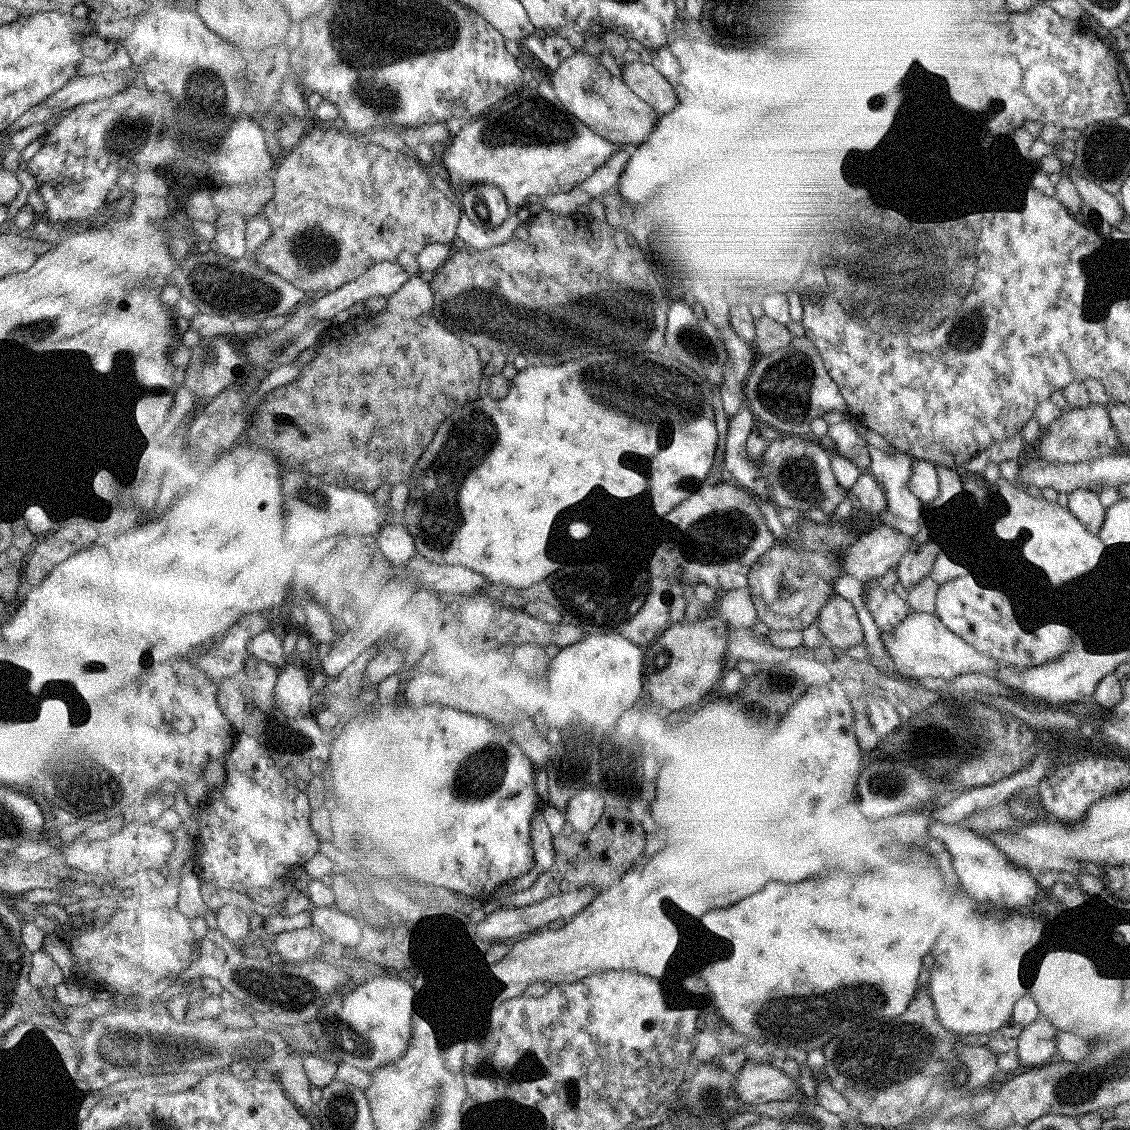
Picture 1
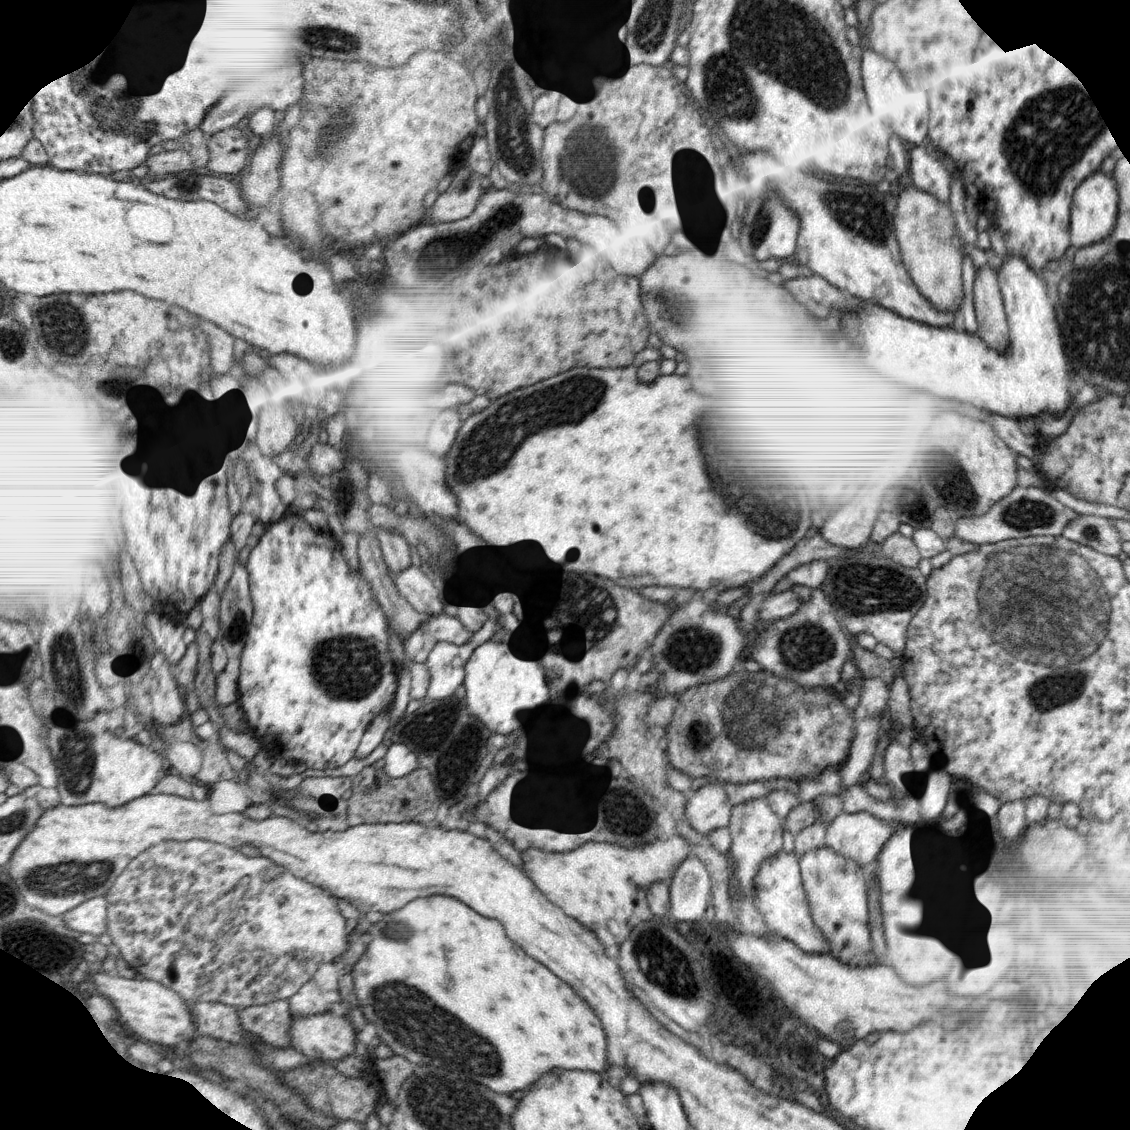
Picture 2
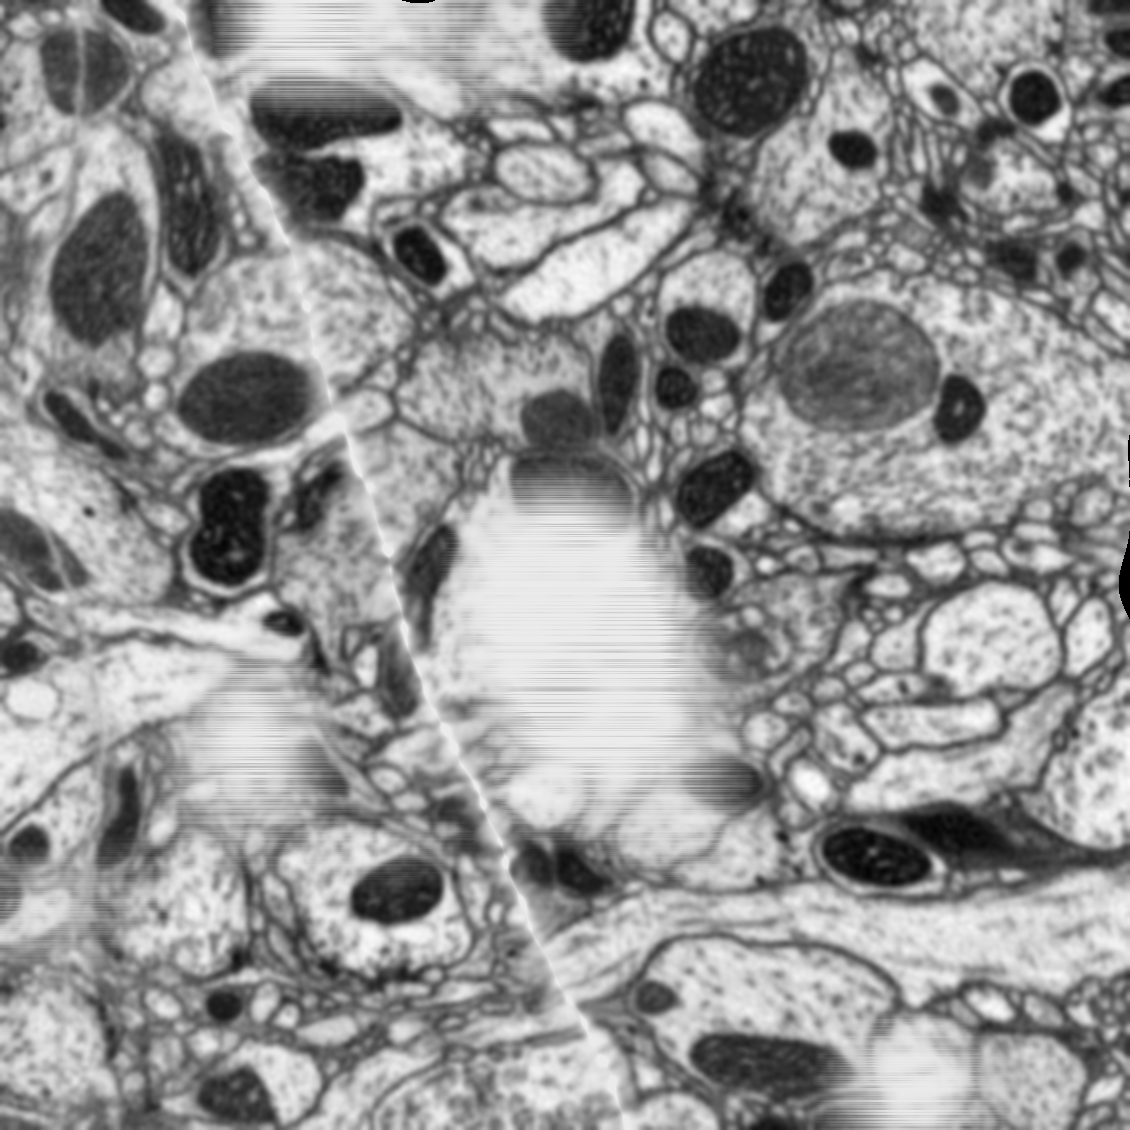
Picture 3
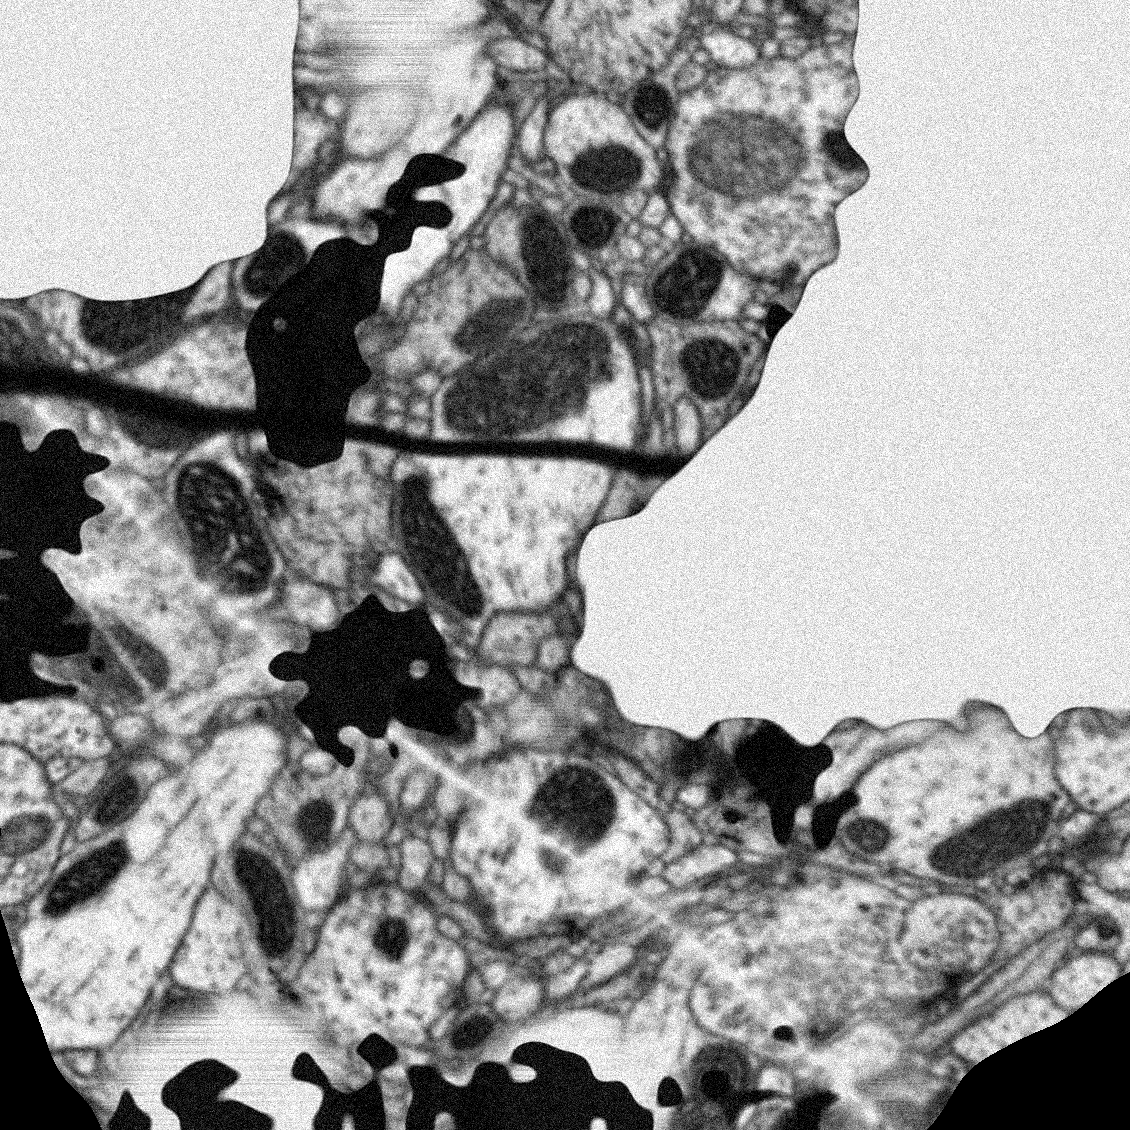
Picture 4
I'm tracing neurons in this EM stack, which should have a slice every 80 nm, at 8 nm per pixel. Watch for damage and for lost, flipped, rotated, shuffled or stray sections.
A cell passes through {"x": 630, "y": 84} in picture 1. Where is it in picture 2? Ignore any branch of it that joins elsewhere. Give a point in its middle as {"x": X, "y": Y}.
{"x": 992, "y": 325}

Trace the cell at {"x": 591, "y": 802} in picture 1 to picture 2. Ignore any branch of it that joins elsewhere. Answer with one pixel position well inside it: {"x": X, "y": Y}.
{"x": 401, "y": 763}

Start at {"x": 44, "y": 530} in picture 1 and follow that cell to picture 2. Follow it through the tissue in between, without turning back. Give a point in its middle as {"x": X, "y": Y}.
{"x": 227, "y": 152}

